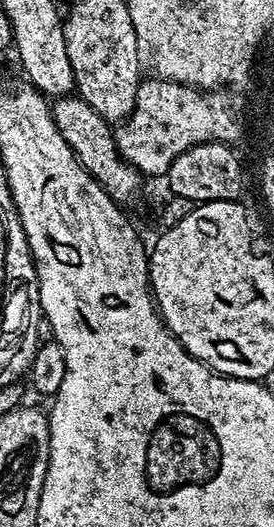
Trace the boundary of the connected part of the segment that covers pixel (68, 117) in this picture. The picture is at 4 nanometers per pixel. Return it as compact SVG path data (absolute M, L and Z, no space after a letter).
M79 95L53 98L50 114L54 116L60 135L64 135L64 143L72 147L75 159L94 176L96 183L100 183L100 187L104 187L104 191L113 201L126 207L129 206L129 201L137 199L138 192L142 189L142 181L144 182L143 174L127 165L120 155L110 122L102 118Z

